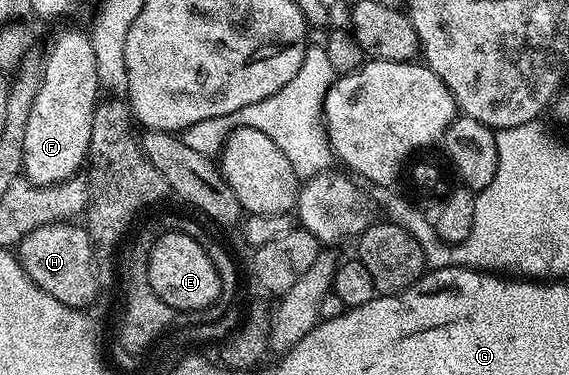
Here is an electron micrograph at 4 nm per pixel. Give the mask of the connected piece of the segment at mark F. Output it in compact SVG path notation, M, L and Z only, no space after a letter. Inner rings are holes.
M68 29L60 32L52 41L52 48L48 51L48 56L43 56L42 59L42 74L40 76L40 88L38 89L38 97L34 97L34 109L30 109L30 121L26 121L26 141L24 142L24 165L22 168L23 174L27 179L38 186L52 186L55 183L64 182L67 179L75 176L80 166L83 165L84 159L89 158L90 152L90 125L94 117L94 109L98 102L98 94L101 90L100 78L98 77L98 61L94 57L94 45L92 44L91 34L87 30L78 31L76 29Z

